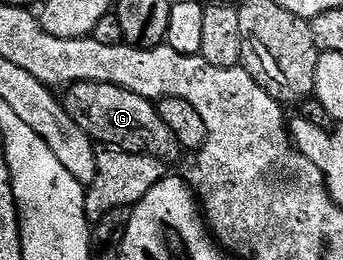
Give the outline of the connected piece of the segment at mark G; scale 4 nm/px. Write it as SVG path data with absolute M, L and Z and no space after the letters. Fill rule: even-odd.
M76 82L64 91L63 105L71 120L75 120L75 124L79 124L79 128L102 147L132 154L150 154L162 160L170 160L179 154L175 132L163 124L163 116L159 116L156 105L146 95L110 82Z

